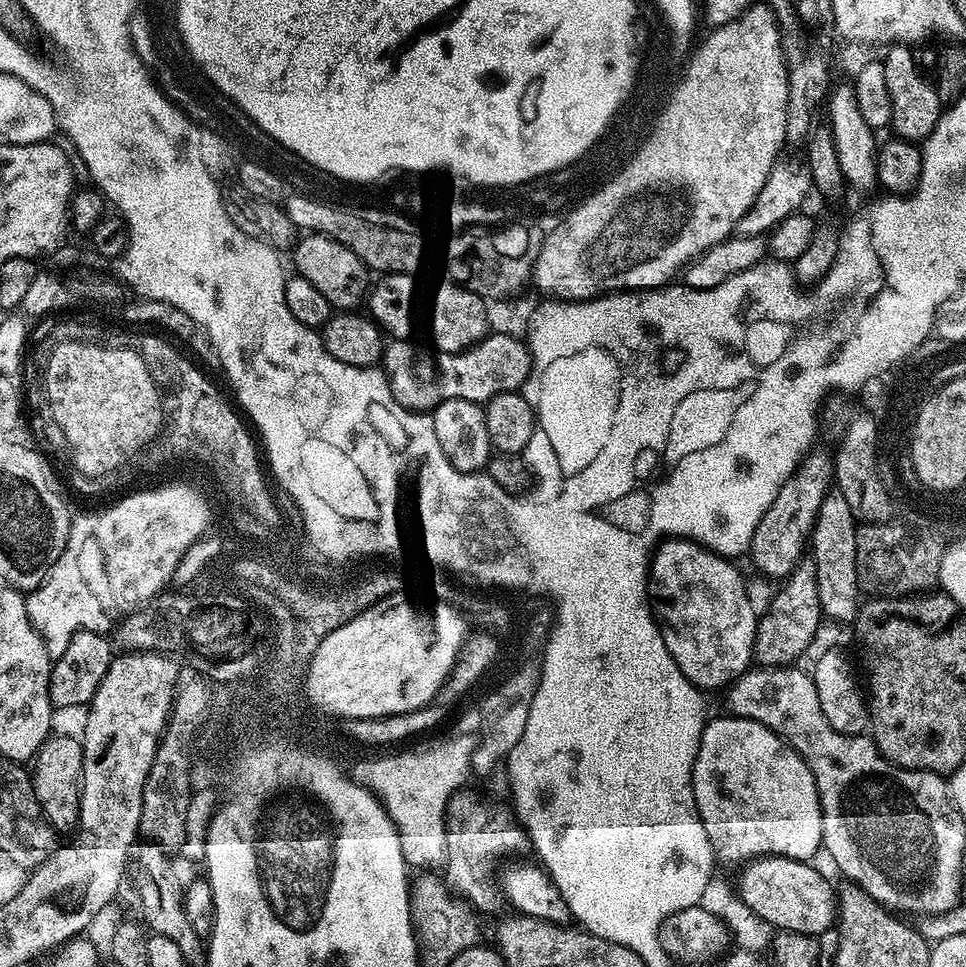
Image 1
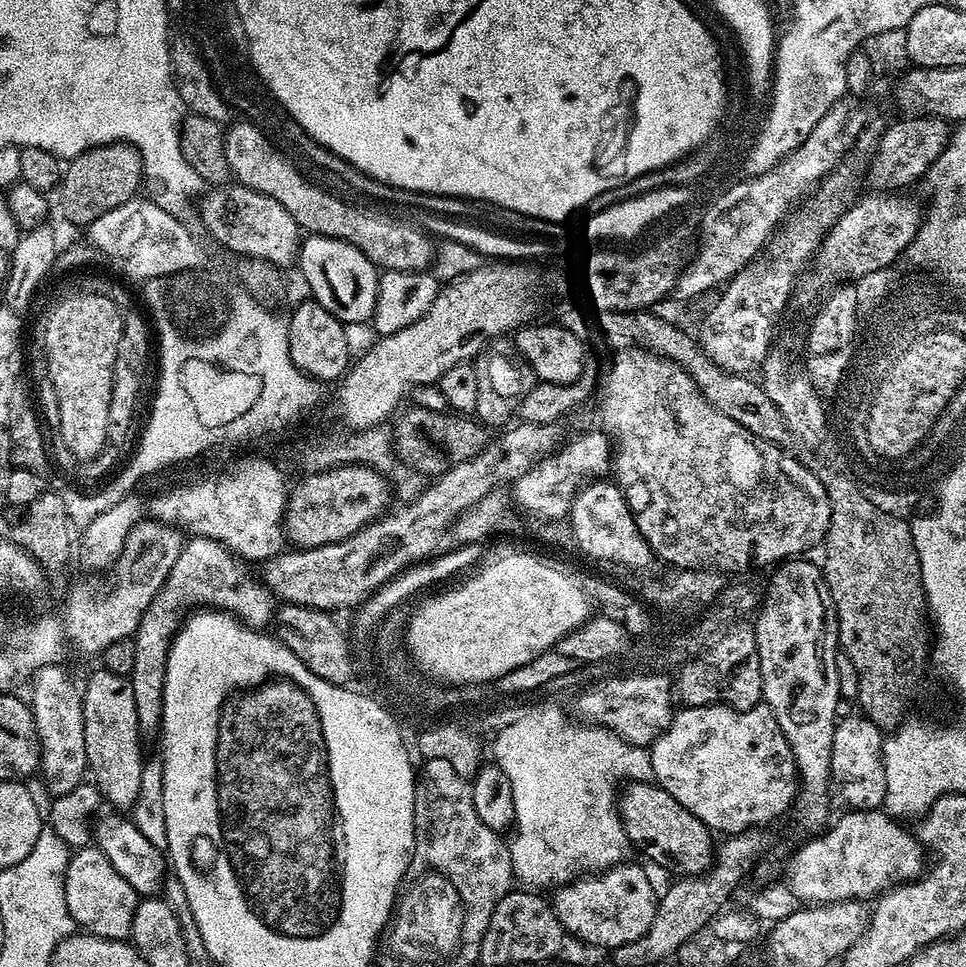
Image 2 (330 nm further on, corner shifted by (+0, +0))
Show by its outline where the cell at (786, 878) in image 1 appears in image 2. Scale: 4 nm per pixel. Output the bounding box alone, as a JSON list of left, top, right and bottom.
[618,782,714,877]

